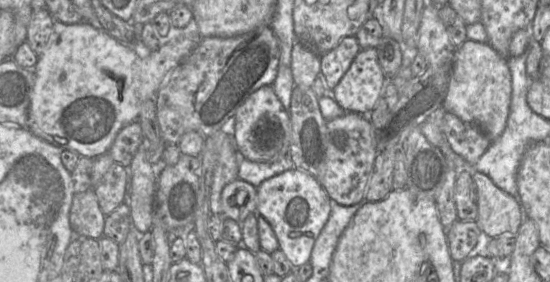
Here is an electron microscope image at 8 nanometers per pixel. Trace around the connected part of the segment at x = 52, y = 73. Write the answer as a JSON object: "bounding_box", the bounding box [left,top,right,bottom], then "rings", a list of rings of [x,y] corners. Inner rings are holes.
{"bounding_box":[27,20,201,159],"rings":[[[55,20],[49,43],[38,56],[33,68],[34,85],[27,128],[61,150],[74,151],[79,156],[94,159],[108,152],[119,131],[138,120],[146,101],[156,100],[167,76],[194,50],[201,38],[197,29],[194,35],[178,35],[148,56],[140,57],[132,48],[110,36],[101,27],[84,22],[64,24]]]}

